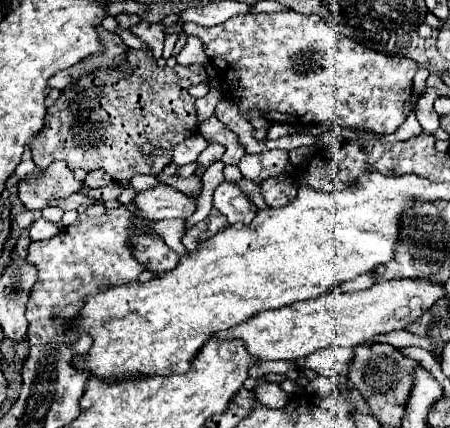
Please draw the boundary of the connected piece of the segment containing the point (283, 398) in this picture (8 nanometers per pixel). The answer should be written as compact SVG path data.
M264 382L264 384L258 384L254 388L254 394L256 394L256 400L260 400L262 404L270 406L270 408L280 408L280 406L286 406L288 404L288 394L280 388L280 384L276 382Z

